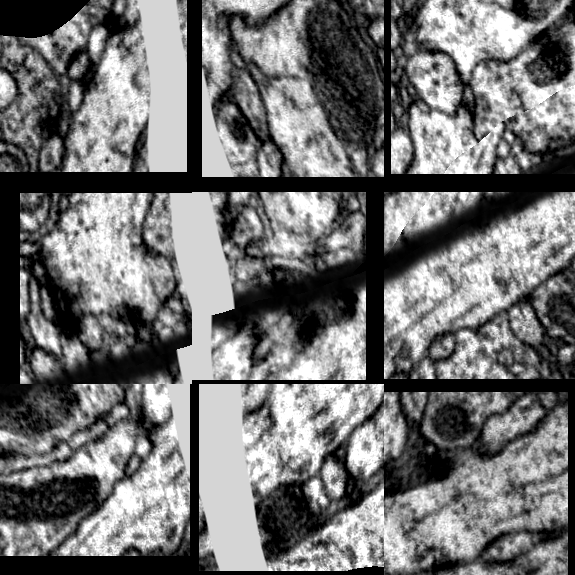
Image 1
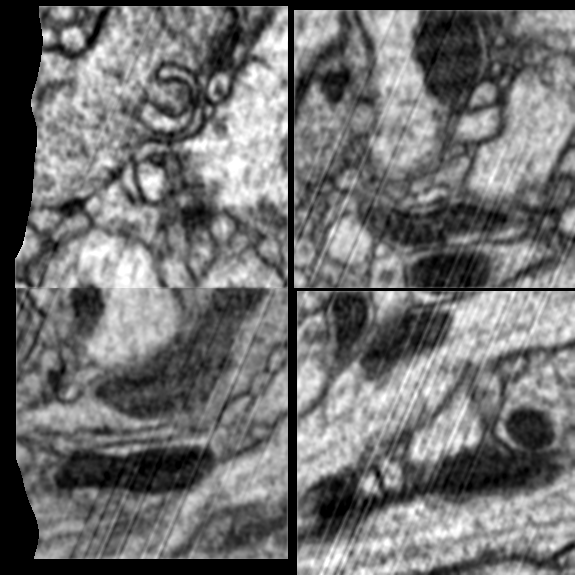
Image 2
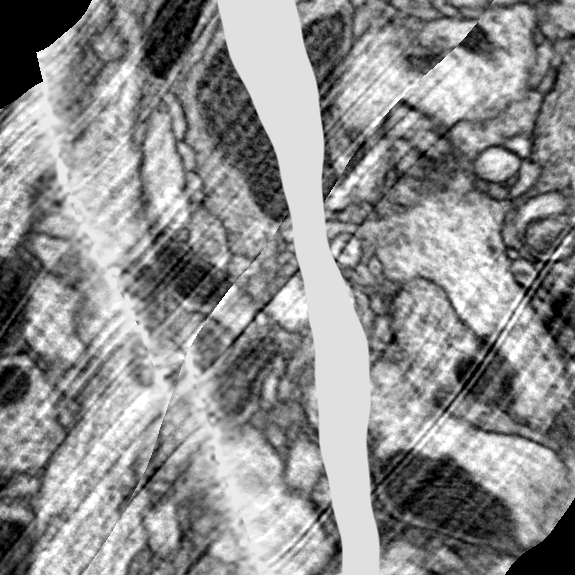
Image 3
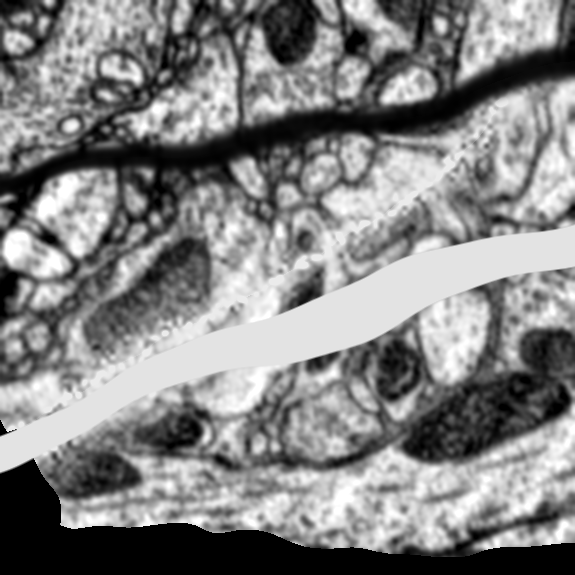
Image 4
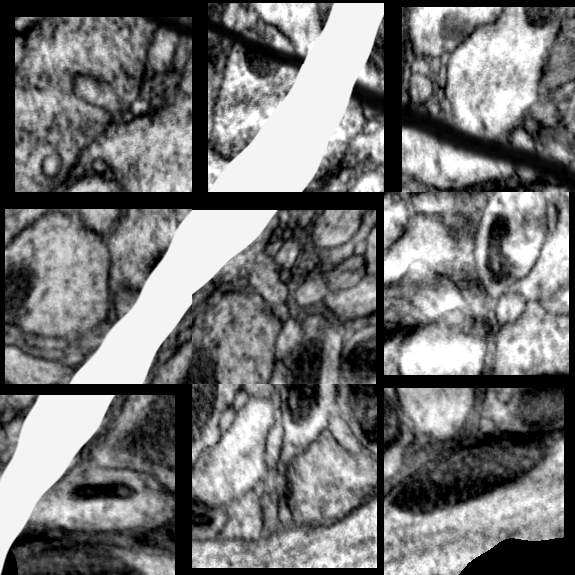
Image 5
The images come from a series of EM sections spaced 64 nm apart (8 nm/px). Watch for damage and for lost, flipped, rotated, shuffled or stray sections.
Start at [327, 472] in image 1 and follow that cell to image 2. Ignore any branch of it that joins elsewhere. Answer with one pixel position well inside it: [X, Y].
[392, 466]

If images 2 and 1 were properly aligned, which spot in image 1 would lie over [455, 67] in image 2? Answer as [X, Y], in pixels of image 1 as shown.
[352, 97]

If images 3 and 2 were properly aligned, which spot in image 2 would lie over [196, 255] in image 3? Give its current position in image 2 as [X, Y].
[327, 336]

